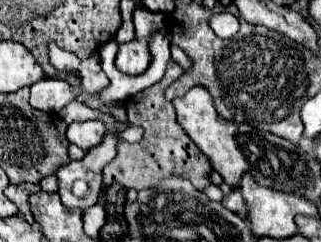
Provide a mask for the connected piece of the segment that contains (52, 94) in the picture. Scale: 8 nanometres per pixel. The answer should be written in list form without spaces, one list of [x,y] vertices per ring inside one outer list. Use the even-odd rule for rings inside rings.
[[[47,78],[31,86],[31,106],[43,112],[61,112],[61,108],[75,100],[75,92],[65,80]]]

